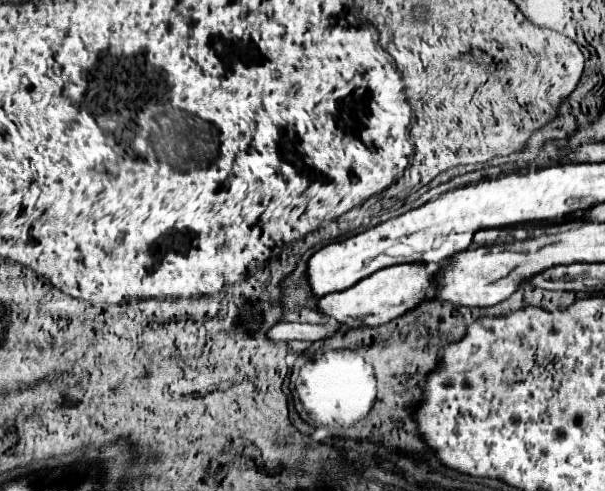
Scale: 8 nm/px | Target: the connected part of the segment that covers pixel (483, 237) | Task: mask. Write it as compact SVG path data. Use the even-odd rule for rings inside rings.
M481 229L481 231L477 231L475 233L475 239L473 239L473 245L475 247L479 247L479 245L493 245L497 239L501 239L501 237L505 237L505 239L509 239L503 231L499 231L499 229Z

